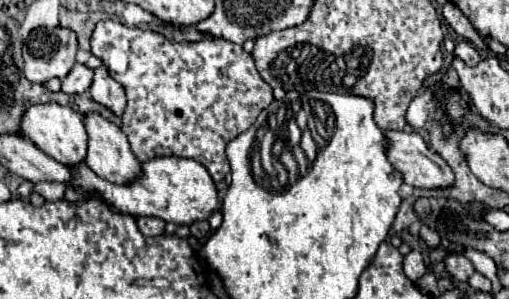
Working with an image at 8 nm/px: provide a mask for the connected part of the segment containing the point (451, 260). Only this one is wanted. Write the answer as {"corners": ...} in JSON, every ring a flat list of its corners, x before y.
{"corners":[[451,253,447,259,445,259,445,269,447,273,451,275,451,279,459,281,459,283,465,283,473,273,475,273,475,267,473,263,463,257,463,255,457,255,457,253]]}

